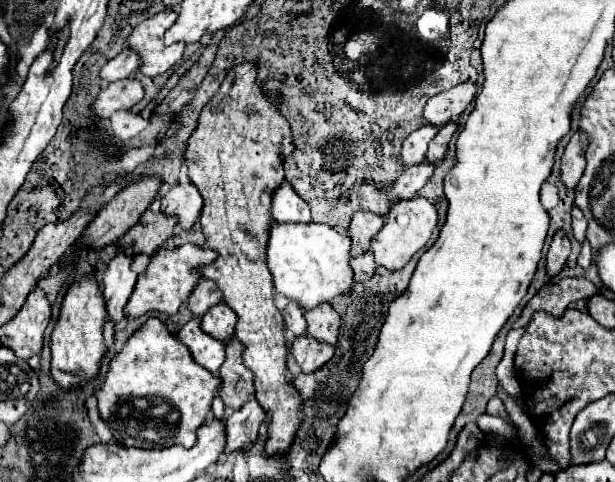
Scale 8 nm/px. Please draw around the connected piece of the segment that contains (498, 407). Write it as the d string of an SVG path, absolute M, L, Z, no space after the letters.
M493 396L493 398L489 400L487 414L499 416L499 418L503 418L503 420L509 420L509 414L507 414L507 410L505 410L505 406L503 406L503 400L501 400L501 398L497 398L497 396Z

